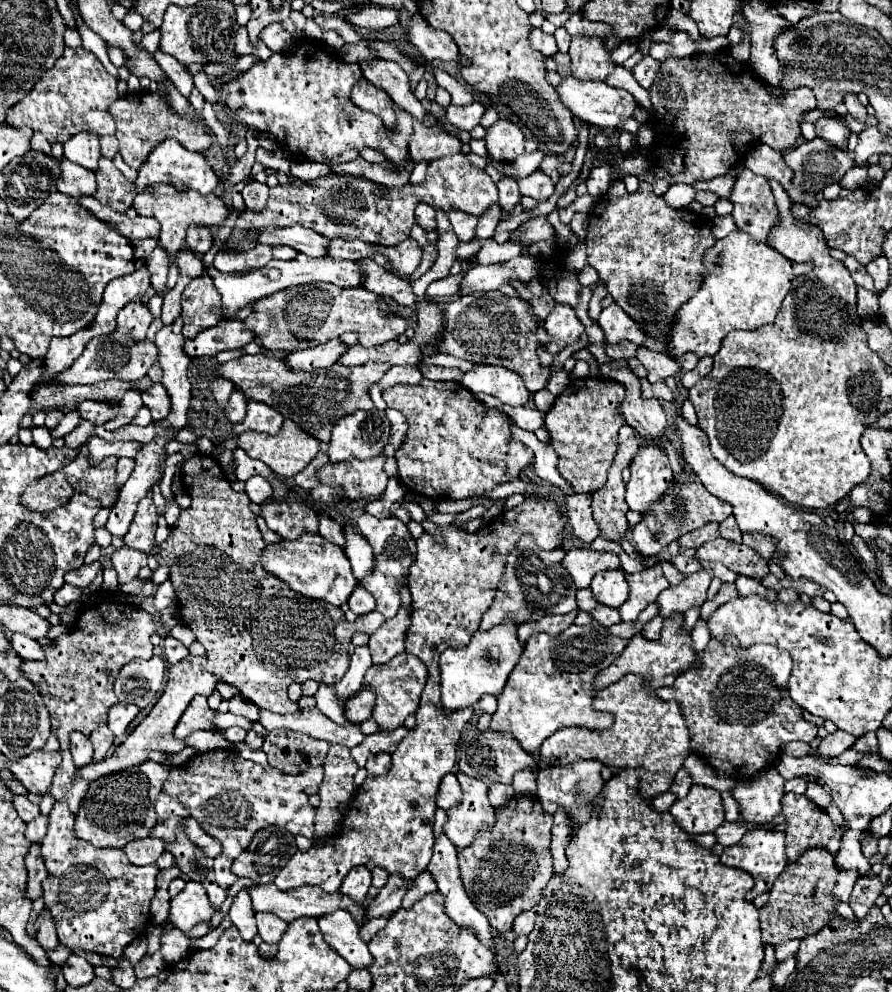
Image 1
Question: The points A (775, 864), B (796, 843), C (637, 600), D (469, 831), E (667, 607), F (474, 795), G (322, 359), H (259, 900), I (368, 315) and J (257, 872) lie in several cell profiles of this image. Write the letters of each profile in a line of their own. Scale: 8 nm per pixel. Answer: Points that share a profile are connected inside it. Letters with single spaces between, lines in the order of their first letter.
A
B
C
D F
E
G
H
I
J

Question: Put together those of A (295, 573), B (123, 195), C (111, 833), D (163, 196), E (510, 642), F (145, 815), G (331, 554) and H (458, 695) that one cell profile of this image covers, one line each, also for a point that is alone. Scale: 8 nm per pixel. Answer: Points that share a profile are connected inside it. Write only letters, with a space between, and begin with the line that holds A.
A G
B
C F
D
E H

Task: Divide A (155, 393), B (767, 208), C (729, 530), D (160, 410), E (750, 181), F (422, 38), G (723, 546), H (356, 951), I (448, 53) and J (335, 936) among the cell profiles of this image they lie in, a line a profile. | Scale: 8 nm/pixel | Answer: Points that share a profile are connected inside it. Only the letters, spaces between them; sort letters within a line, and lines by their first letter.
A D
B E
C
F I
G
H J

